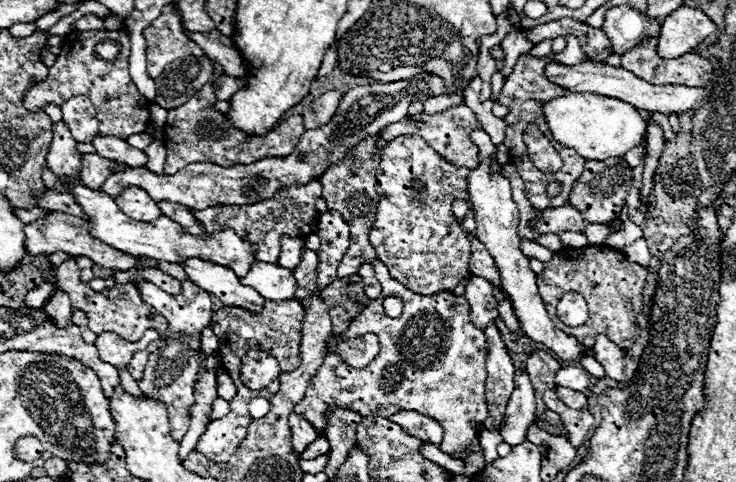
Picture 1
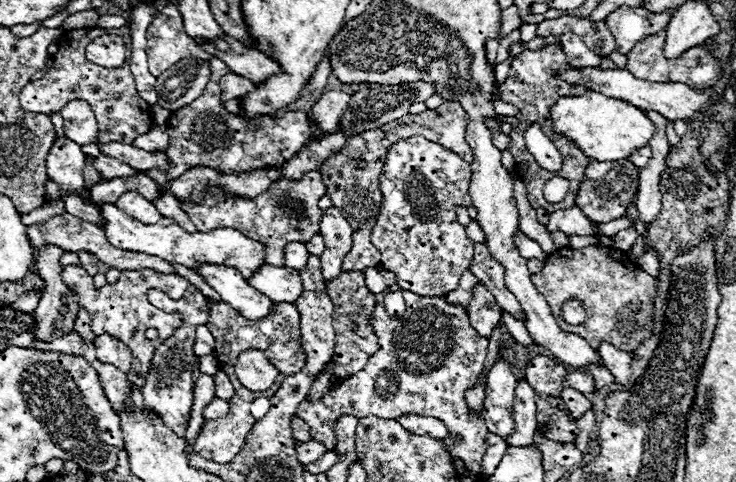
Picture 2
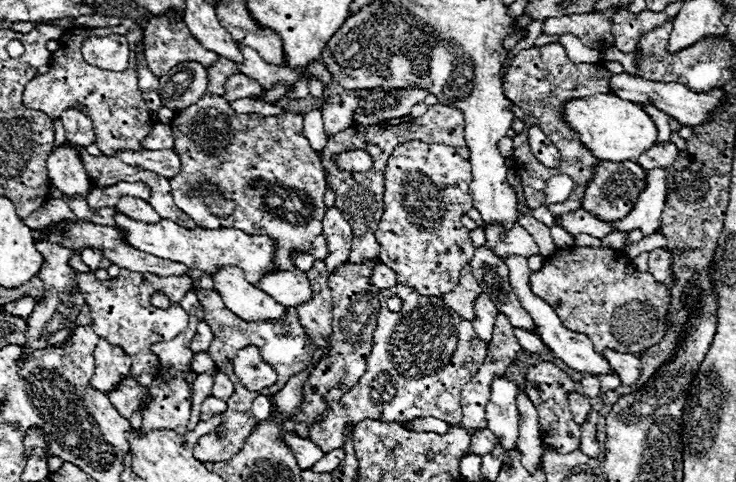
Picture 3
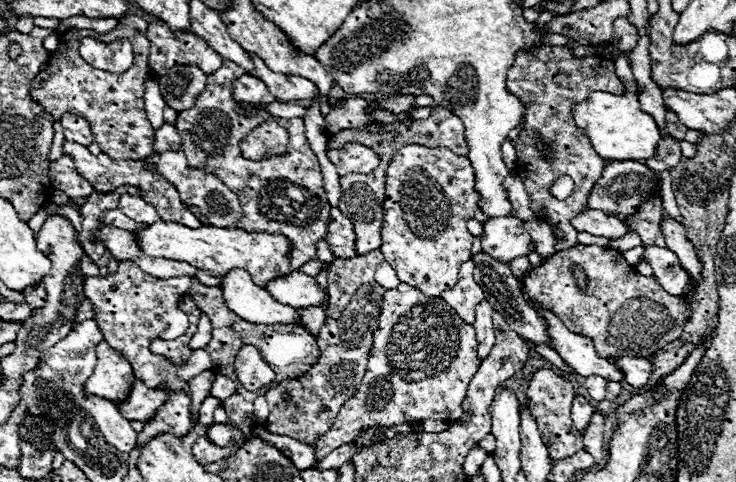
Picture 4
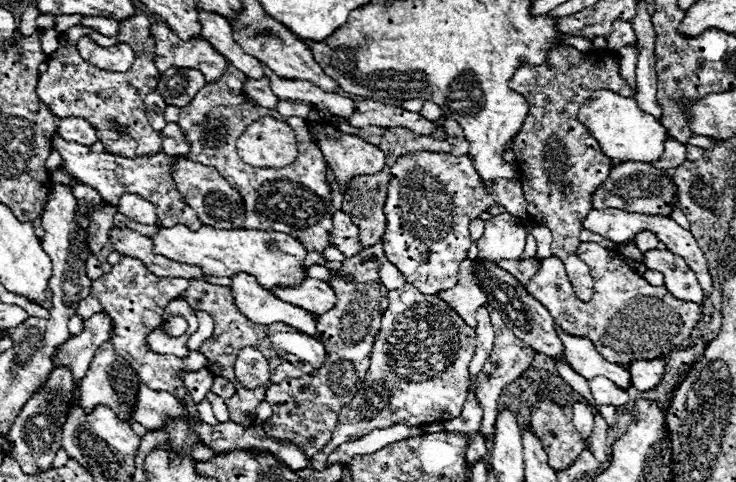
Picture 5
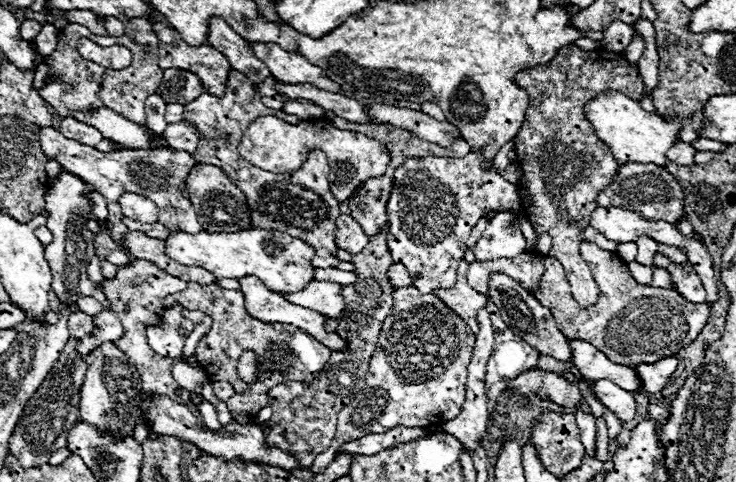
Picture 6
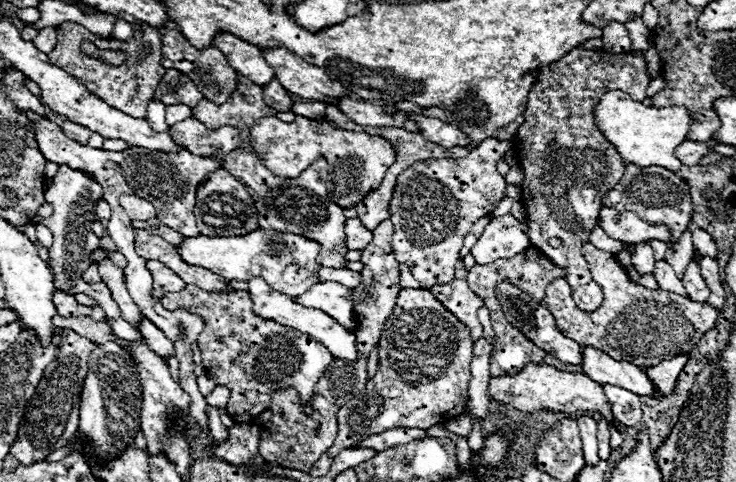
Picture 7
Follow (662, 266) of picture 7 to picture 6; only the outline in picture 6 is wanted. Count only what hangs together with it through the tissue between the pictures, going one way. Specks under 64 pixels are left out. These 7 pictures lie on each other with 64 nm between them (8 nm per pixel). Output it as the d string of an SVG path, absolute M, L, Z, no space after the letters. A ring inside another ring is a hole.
M652 268L654 276L652 276L652 284L656 288L668 288L668 290L676 290L676 284L672 284L670 272L666 268Z

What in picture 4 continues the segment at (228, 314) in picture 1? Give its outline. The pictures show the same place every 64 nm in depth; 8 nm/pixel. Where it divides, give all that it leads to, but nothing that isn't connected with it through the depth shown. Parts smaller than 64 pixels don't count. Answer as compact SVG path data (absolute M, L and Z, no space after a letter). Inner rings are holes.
M192 278L192 288L188 288L186 294L192 296L194 304L212 320L212 340L204 348L210 354L212 372L228 376L236 386L242 386L242 384L234 376L232 364L234 364L236 352L244 344L254 344L256 348L260 348L264 360L268 360L268 364L272 366L272 370L276 374L272 384L280 384L284 378L298 378L304 372L308 372L312 368L312 364L316 364L320 360L320 348L318 348L314 336L308 334L302 326L284 326L284 324L266 326L266 324L246 322L240 316L236 316L232 310L228 310L220 286L204 286L196 278Z

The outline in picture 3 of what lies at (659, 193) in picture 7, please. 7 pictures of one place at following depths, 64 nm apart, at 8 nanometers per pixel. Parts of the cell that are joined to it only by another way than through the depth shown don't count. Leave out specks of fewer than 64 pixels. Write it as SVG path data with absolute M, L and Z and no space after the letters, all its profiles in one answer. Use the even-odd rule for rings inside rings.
M624 160L620 164L600 162L596 168L596 174L594 174L594 180L586 188L582 208L586 212L598 214L602 220L622 220L624 216L628 216L632 212L640 192L644 190L644 180L646 180L646 170L640 168L640 164L636 164L632 160Z

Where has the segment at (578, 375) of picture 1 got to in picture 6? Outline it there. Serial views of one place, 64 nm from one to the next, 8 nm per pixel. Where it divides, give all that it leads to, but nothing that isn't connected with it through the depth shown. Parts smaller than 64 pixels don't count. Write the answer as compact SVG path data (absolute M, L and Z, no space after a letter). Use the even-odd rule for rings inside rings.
M596 380L594 392L596 392L598 400L606 408L610 408L622 422L630 422L638 416L638 404L636 404L632 392L618 388L610 380Z

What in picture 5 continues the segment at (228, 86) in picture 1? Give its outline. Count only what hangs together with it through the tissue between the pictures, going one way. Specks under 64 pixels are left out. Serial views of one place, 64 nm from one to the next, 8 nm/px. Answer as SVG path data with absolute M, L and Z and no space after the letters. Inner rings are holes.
M248 78L246 84L244 84L244 92L246 92L252 100L256 100L260 106L270 108L270 110L274 110L274 108L278 106L278 102L280 102L280 98L272 92L268 78L262 78L262 80L250 80L250 78Z

